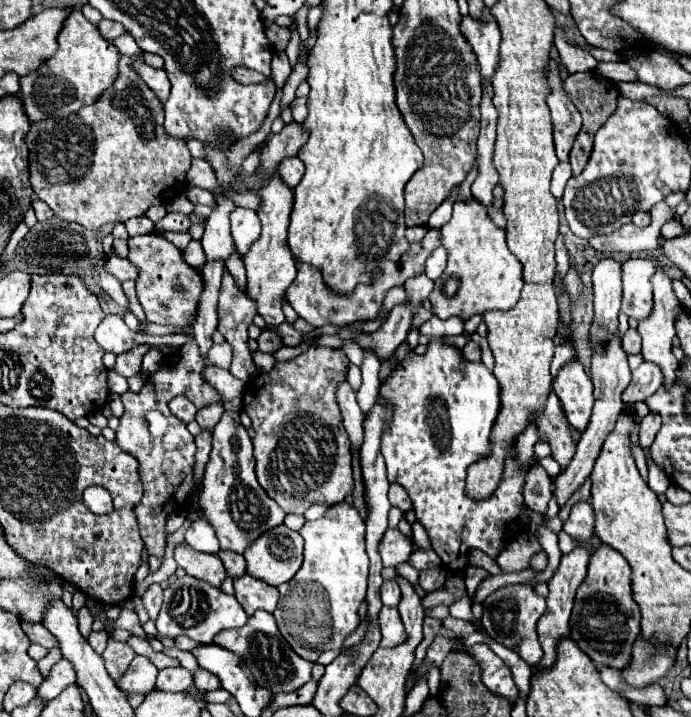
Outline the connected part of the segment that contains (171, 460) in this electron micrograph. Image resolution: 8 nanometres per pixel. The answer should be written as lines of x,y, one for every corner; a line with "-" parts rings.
195,341
185,343
177,353
165,357
163,365
157,373
153,373
143,389
139,393
123,393
123,405
125,413
121,415
121,425
117,427
115,443
129,455
133,455
139,461
139,479
143,483
143,497
133,507
133,513
139,523
139,533
145,541
145,549
149,555
159,557
163,561
165,557
165,525
167,519
179,511
183,505
189,503
191,495
197,489
195,483
195,443
193,435
185,429
185,423
181,423
173,413
169,411
169,401
177,395
189,397
196,406
205,407
215,401
221,401
219,393
201,379
201,369
205,363
213,363
217,367
229,369
233,359
233,349
227,345
214,344
206,357
201,357
199,347

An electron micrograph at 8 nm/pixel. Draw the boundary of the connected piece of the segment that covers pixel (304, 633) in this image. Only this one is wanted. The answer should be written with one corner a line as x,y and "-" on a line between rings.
343,501
343,503
333,505
323,519
307,521
299,529
299,533
305,539
305,561
289,583
283,583
281,587
277,587
281,597
279,597
279,603
273,615
277,619
277,627
281,635
291,645
291,649
295,649
297,655
307,655
307,657
317,655
319,657
321,647
343,647
345,639
351,633
355,633
355,629
361,623
359,605
365,599
367,575
369,575
369,557
365,553
365,521
361,519
361,515
357,513
353,505
347,505

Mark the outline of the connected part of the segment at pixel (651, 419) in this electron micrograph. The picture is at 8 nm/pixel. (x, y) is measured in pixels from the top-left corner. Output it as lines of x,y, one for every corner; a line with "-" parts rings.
651,411
649,415
645,415
645,417
641,419
639,427
641,427
641,445
643,445
643,447
651,447
657,431
661,429
661,417

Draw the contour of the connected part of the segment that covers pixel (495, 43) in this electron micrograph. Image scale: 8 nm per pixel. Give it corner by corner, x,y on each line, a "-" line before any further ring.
485,7
485,15
481,15
481,19
465,15
461,19
461,33
467,37
471,49
477,55
481,65
481,79
491,79
497,67
497,51
501,41
497,21
491,17
491,9

